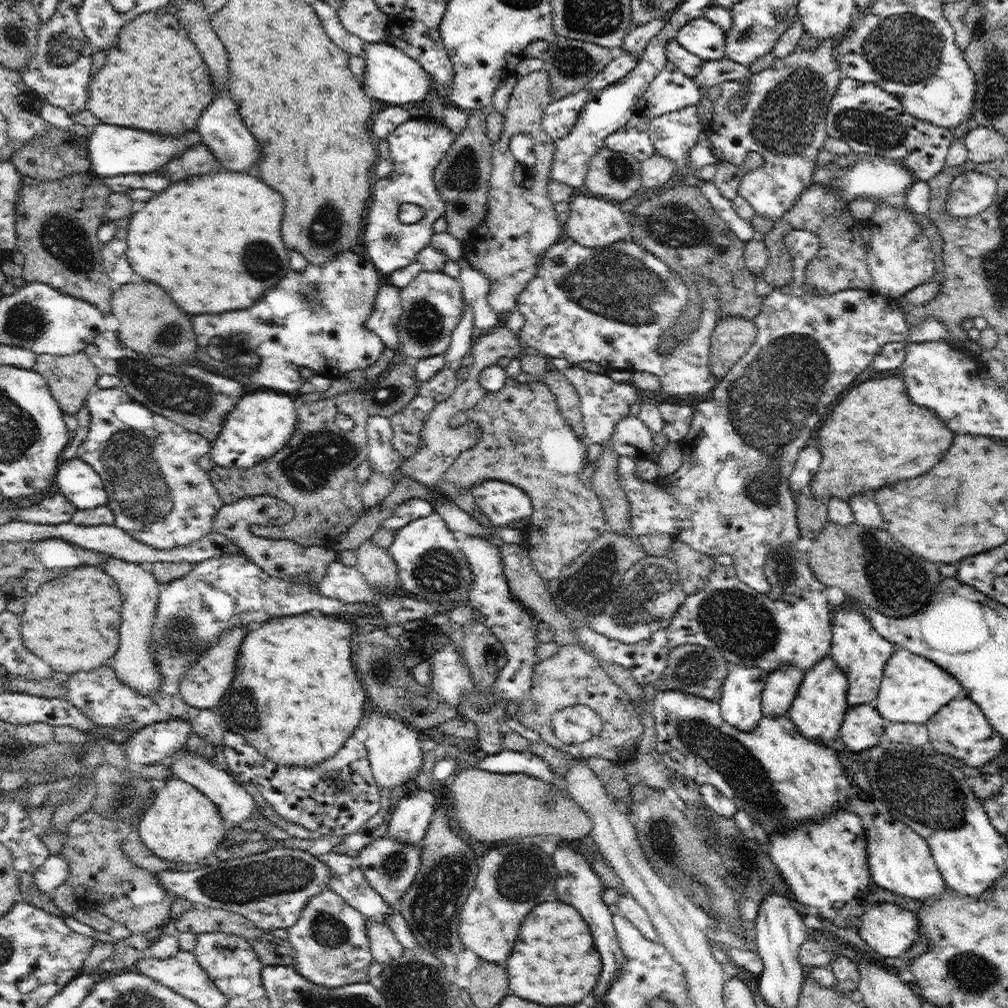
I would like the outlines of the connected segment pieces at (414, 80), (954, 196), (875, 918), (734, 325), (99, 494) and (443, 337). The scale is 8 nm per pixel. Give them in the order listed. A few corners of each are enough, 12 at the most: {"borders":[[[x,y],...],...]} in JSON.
{"borders":[[[365,41],[362,90],[424,102],[431,76],[388,42]],[[978,171],[949,185],[951,217],[977,215],[996,196],[996,180]],[[889,902],[866,906],[856,925],[888,958],[907,955],[922,930]],[[719,318],[710,338],[709,368],[717,380],[746,354],[756,324]],[[78,457],[55,486],[78,509],[108,502],[102,477]],[[442,270],[400,291],[398,348],[424,360],[448,351],[464,311]]]}

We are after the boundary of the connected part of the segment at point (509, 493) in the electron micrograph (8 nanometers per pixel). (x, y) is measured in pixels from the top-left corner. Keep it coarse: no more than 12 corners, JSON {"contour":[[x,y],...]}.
{"contour":[[503,480],[474,483],[493,526],[528,518],[528,494]]}

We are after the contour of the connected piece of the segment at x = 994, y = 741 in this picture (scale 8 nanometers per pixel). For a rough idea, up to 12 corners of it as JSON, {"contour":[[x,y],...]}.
{"contour":[[963,695],[925,725],[933,749],[984,767],[1004,738]]}

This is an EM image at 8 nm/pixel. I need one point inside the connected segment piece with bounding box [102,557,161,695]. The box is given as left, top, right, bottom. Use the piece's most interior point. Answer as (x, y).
(133, 662)

